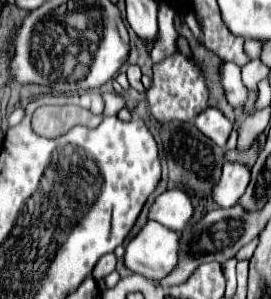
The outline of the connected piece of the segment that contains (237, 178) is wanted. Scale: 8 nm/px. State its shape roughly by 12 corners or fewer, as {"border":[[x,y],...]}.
{"border":[[226,161],[212,193],[220,207],[234,207],[250,183],[246,163]]}

